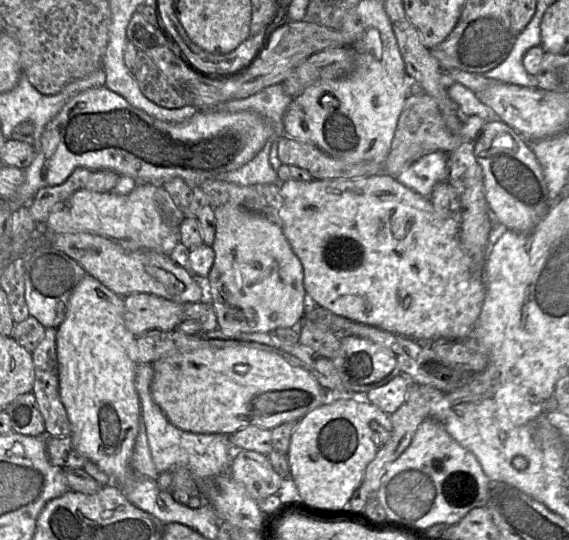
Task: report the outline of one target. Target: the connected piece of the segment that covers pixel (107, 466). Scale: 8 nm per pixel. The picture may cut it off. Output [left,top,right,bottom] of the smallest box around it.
[56,274,141,487]

